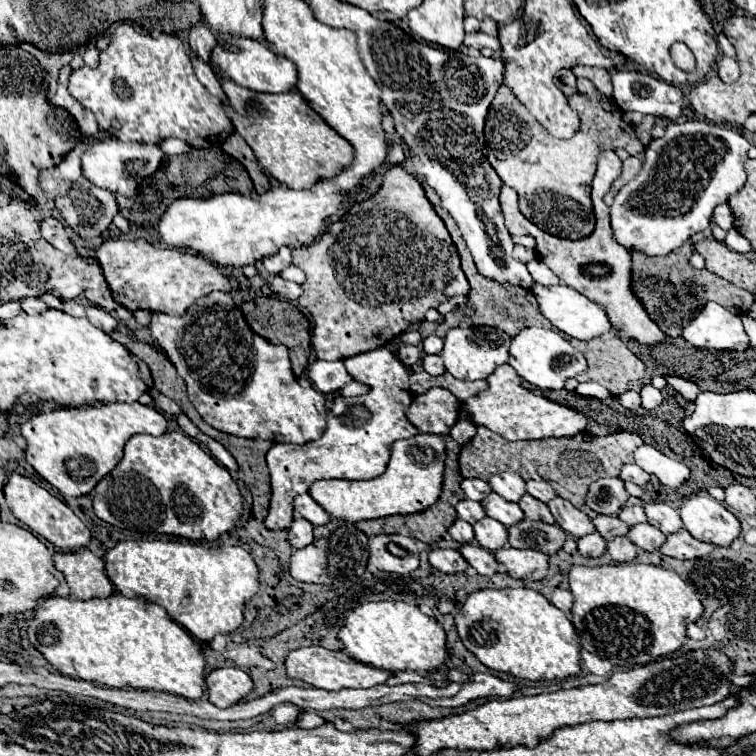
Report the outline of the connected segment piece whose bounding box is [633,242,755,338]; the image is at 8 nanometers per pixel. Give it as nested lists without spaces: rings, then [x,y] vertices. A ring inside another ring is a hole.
[[[685,242],[679,250],[667,256],[645,256],[645,252],[633,252],[633,292],[643,302],[649,316],[671,338],[681,336],[683,328],[701,312],[701,308],[705,308],[707,302],[717,302],[733,314],[747,314],[755,302],[751,292],[745,292],[707,270],[693,268],[689,264],[691,254],[691,242]]]

